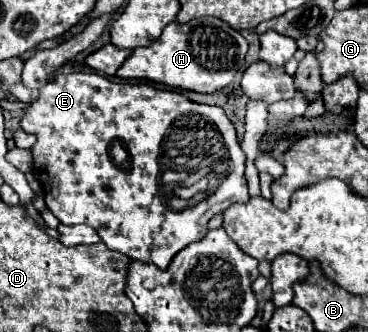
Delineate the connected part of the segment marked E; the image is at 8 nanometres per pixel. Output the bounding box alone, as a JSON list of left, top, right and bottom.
[20,73,248,269]

